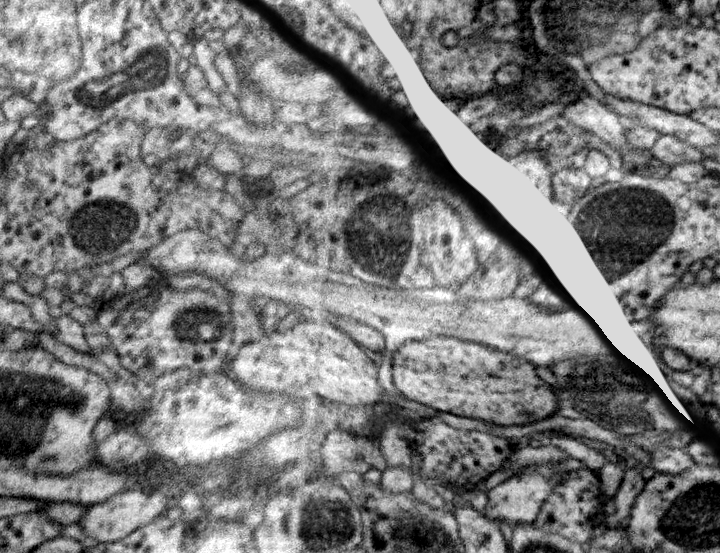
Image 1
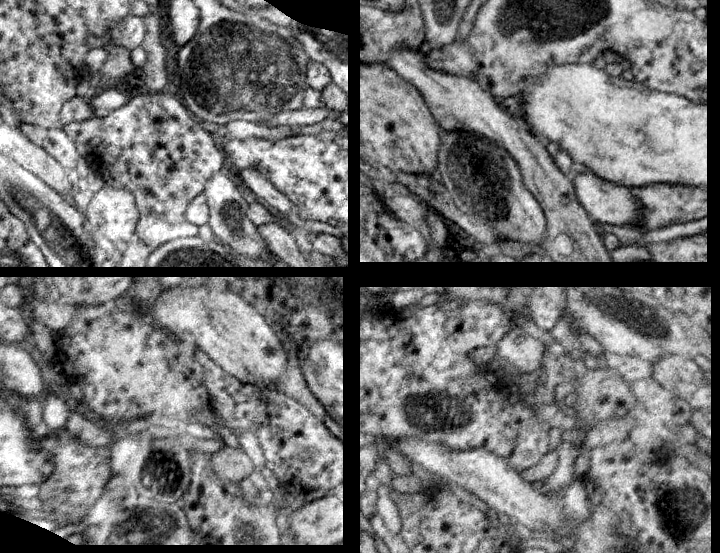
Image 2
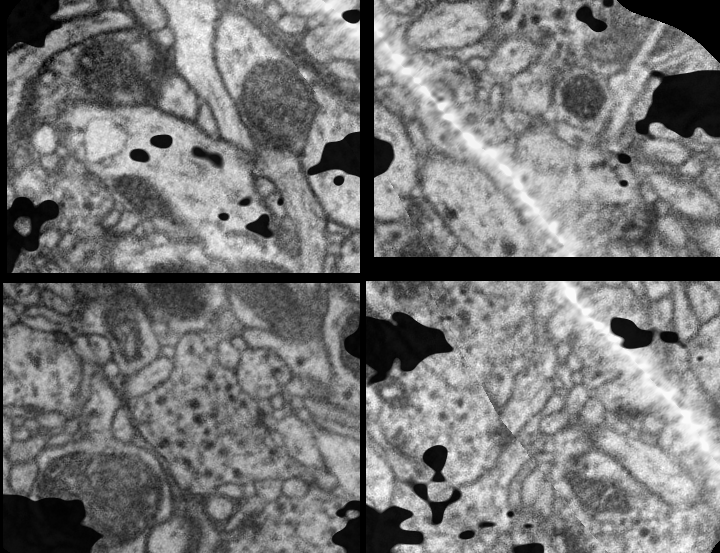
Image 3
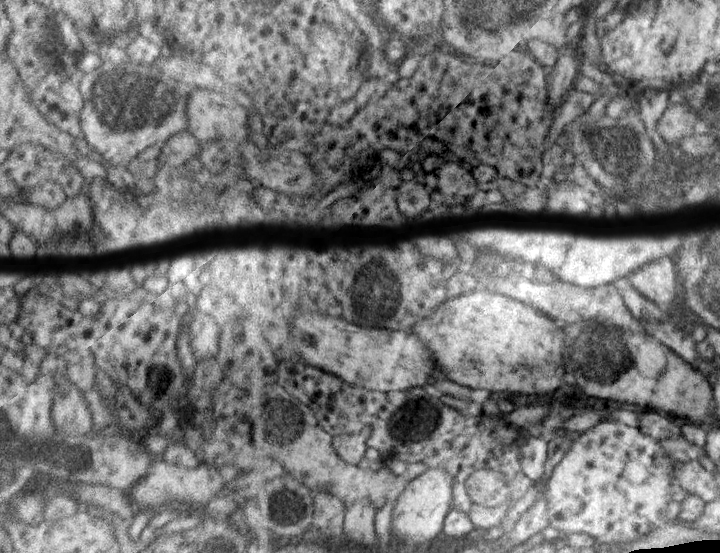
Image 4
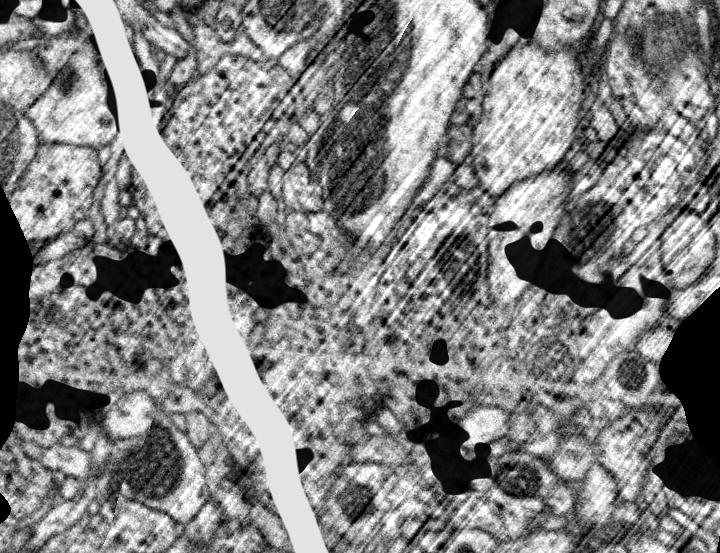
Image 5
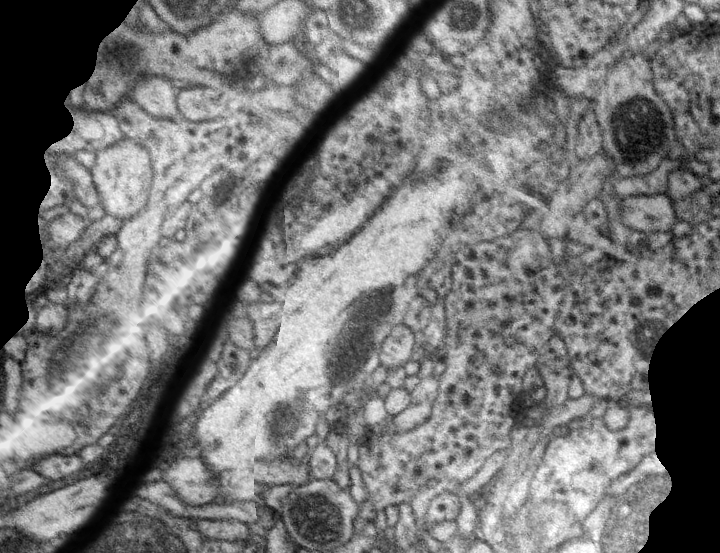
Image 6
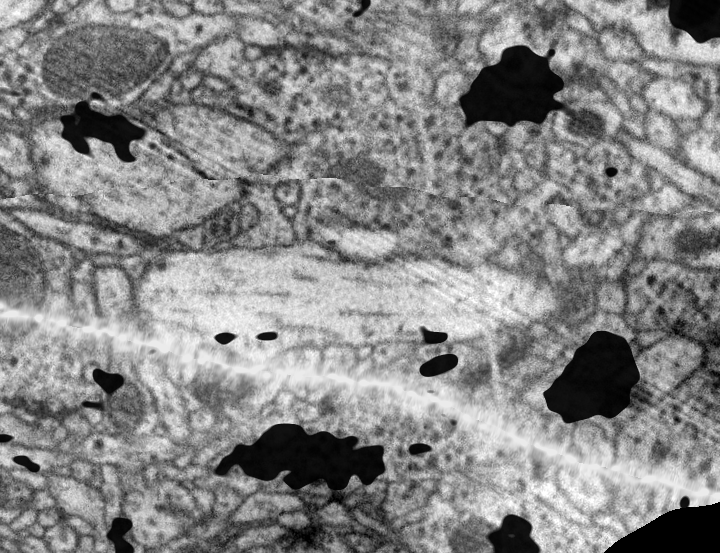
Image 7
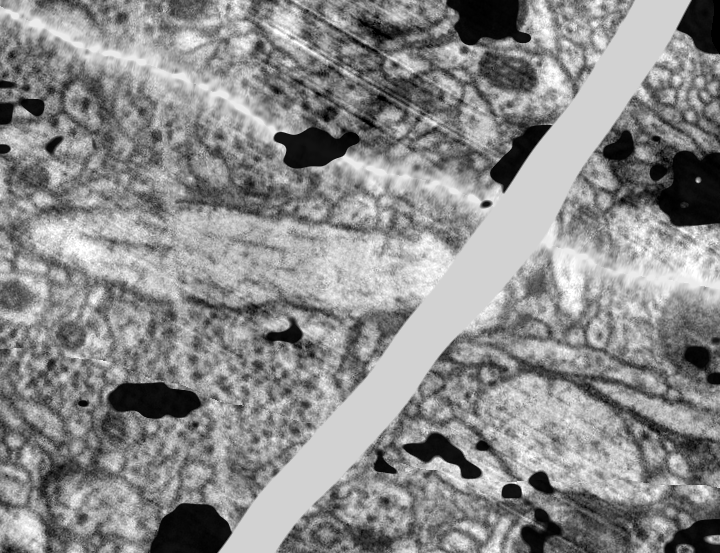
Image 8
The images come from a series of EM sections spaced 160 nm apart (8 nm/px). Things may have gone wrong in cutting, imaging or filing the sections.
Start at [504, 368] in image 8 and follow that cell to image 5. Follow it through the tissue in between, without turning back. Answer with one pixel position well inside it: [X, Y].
[442, 172]

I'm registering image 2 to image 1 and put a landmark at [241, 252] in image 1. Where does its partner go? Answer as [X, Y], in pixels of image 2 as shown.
[533, 483]

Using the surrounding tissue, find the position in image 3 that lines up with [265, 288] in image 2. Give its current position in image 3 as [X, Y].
[455, 307]

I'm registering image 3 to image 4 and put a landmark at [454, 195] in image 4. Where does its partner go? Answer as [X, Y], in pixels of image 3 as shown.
[270, 358]

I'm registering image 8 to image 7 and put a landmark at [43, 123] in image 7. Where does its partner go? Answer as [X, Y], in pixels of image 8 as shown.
[637, 492]

